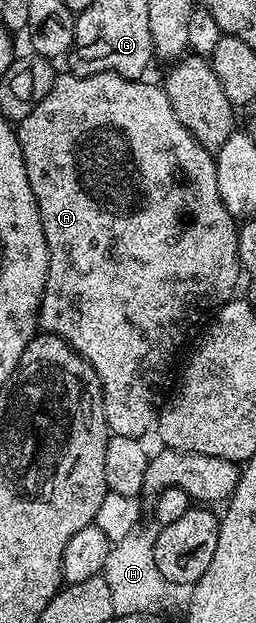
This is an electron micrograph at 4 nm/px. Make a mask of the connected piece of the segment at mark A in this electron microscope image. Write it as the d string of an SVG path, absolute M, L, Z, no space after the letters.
M101 72L100 74L92 74L91 76L76 76L73 74L59 75L54 81L52 90L48 90L48 94L44 98L44 102L40 102L36 106L36 110L32 110L32 114L28 114L28 118L24 118L17 125L16 131L18 141L20 142L20 150L22 157L26 163L28 170L28 182L32 186L32 194L38 203L40 210L40 222L44 226L44 238L48 246L48 274L46 275L46 285L44 286L44 294L42 295L42 304L38 308L38 323L43 333L51 336L59 336L64 342L68 342L71 348L83 356L90 363L90 367L94 369L96 375L102 383L102 401L104 402L104 410L108 418L108 426L111 433L115 436L137 436L145 437L145 432L155 427L158 423L158 413L160 405L163 403L162 387L166 384L166 379L170 376L170 367L174 364L174 355L181 350L186 344L186 339L190 336L190 331L201 322L205 321L215 310L222 307L227 300L235 295L234 287L238 284L238 272L240 273L240 261L238 258L238 230L239 225L236 223L235 217L224 206L224 202L220 198L220 190L216 186L216 166L214 165L215 157L204 146L200 146L200 142L194 140L189 130L184 126L184 122L180 122L180 118L176 116L176 110L172 108L172 102L168 102L168 94L165 87L154 84L145 84L145 79L139 78L130 80L126 76L121 76L115 72Z

